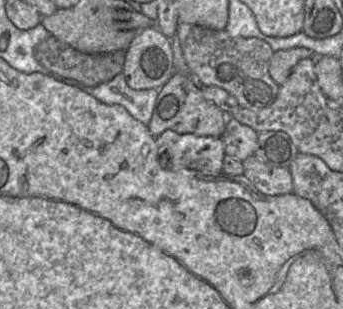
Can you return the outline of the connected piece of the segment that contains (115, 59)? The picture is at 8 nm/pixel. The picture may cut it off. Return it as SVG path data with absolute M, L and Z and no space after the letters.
M48 36L35 48L37 61L46 69L62 77L74 79L85 86L97 86L106 83L123 70L125 52L117 50L106 54L82 53L53 36Z

